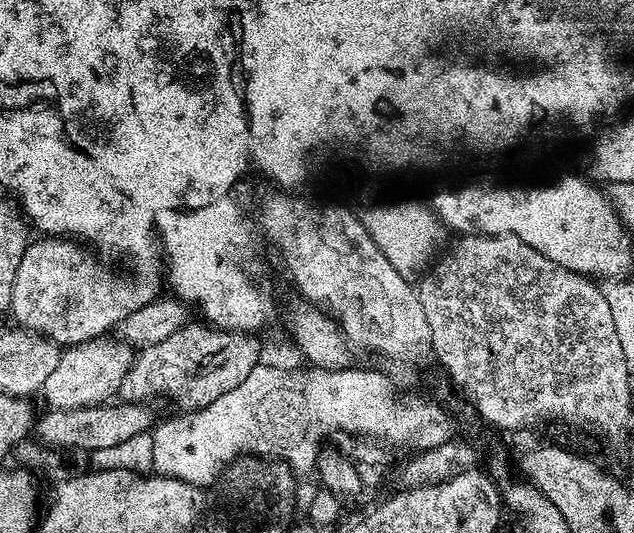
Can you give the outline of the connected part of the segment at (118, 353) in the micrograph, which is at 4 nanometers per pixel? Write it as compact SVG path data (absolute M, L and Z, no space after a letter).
M99 337L80 343L60 352L60 360L54 373L46 377L42 388L42 396L53 411L69 411L83 407L97 407L106 403L117 394L126 377L130 373L134 360L134 351L124 339L115 337Z

